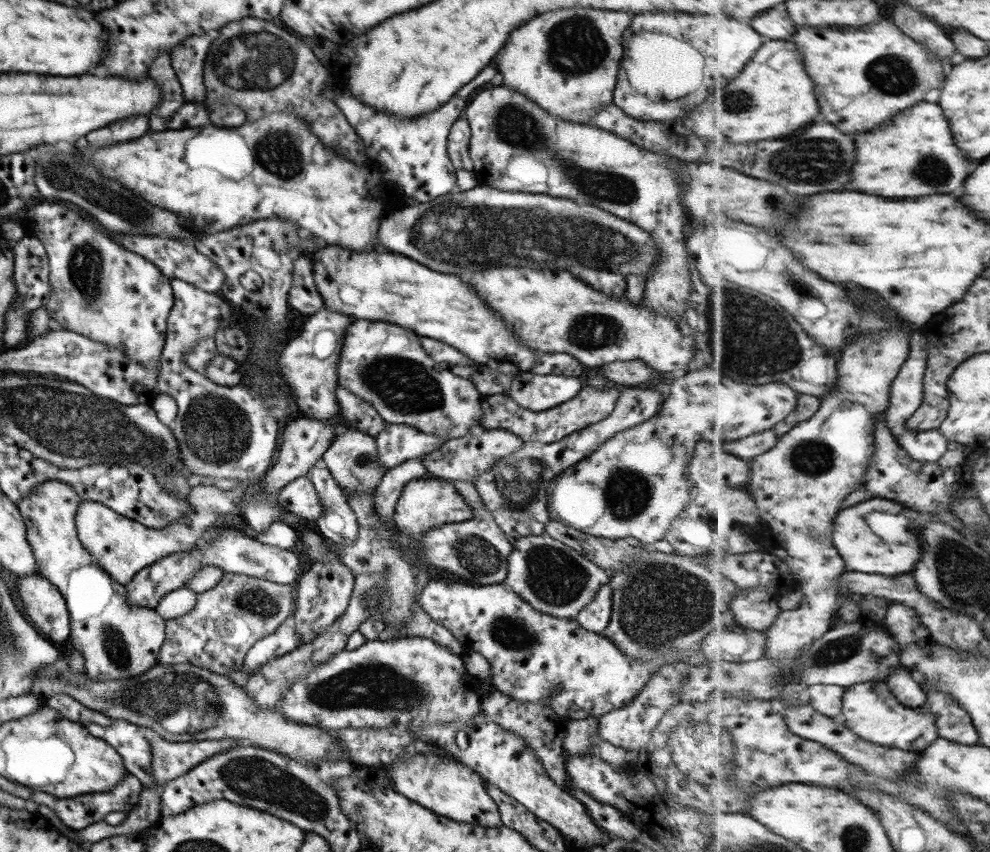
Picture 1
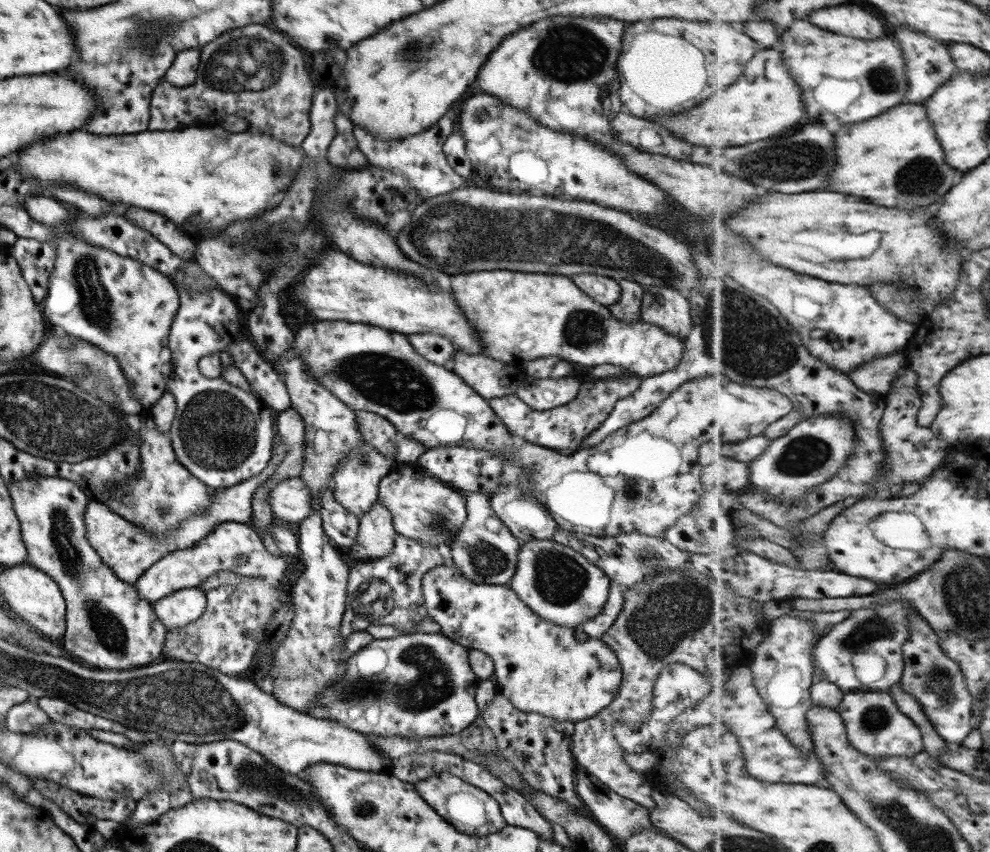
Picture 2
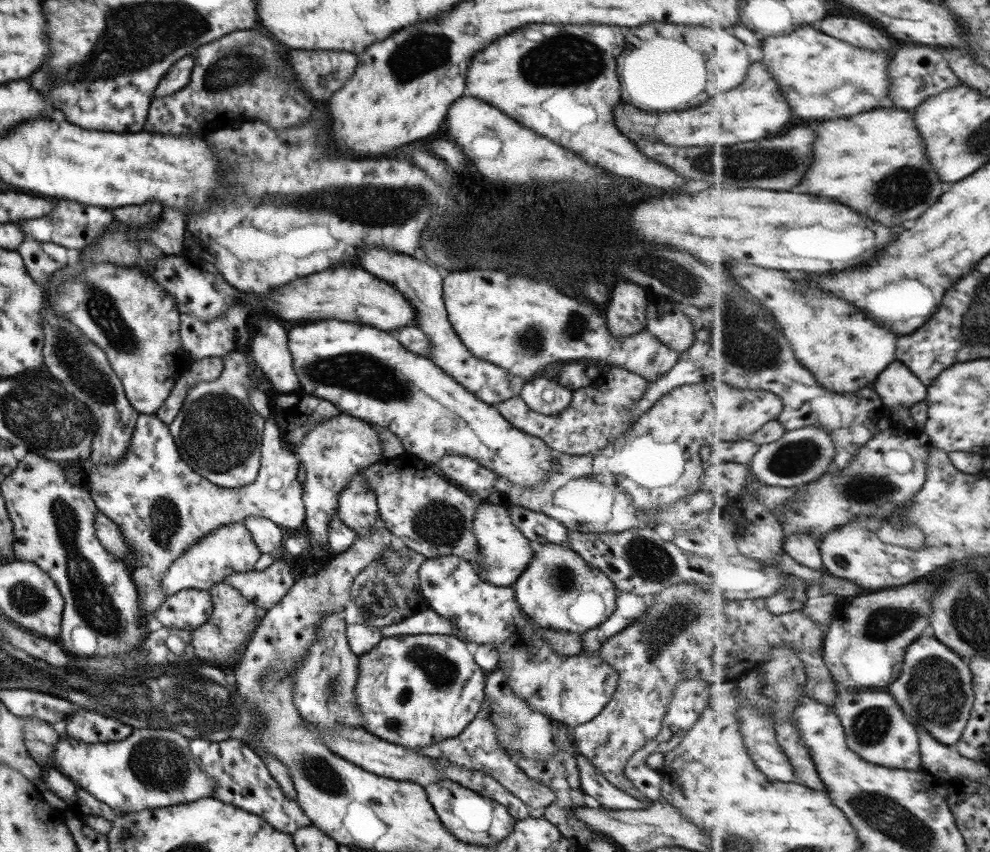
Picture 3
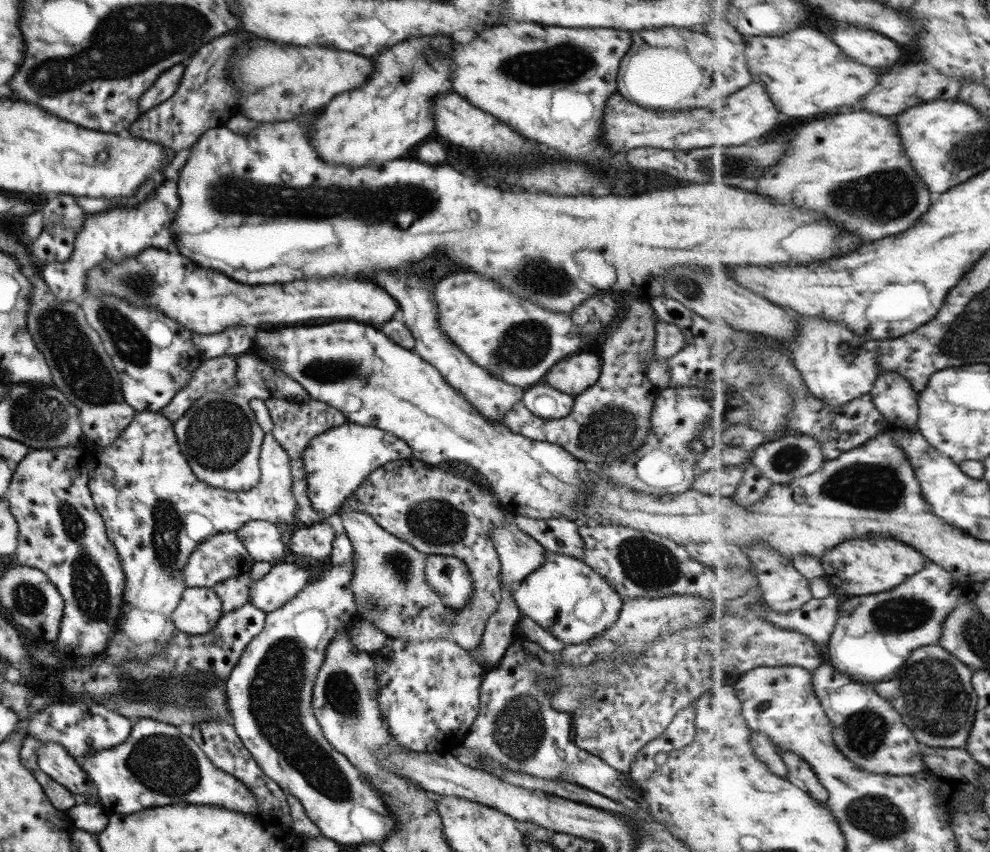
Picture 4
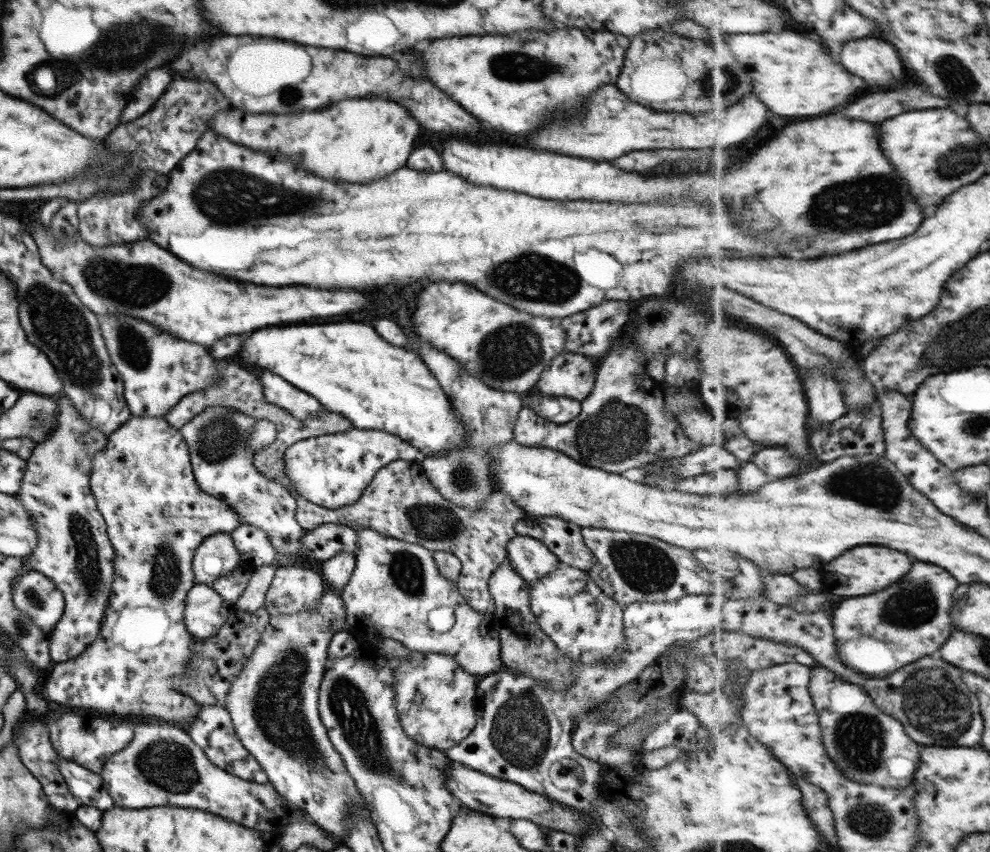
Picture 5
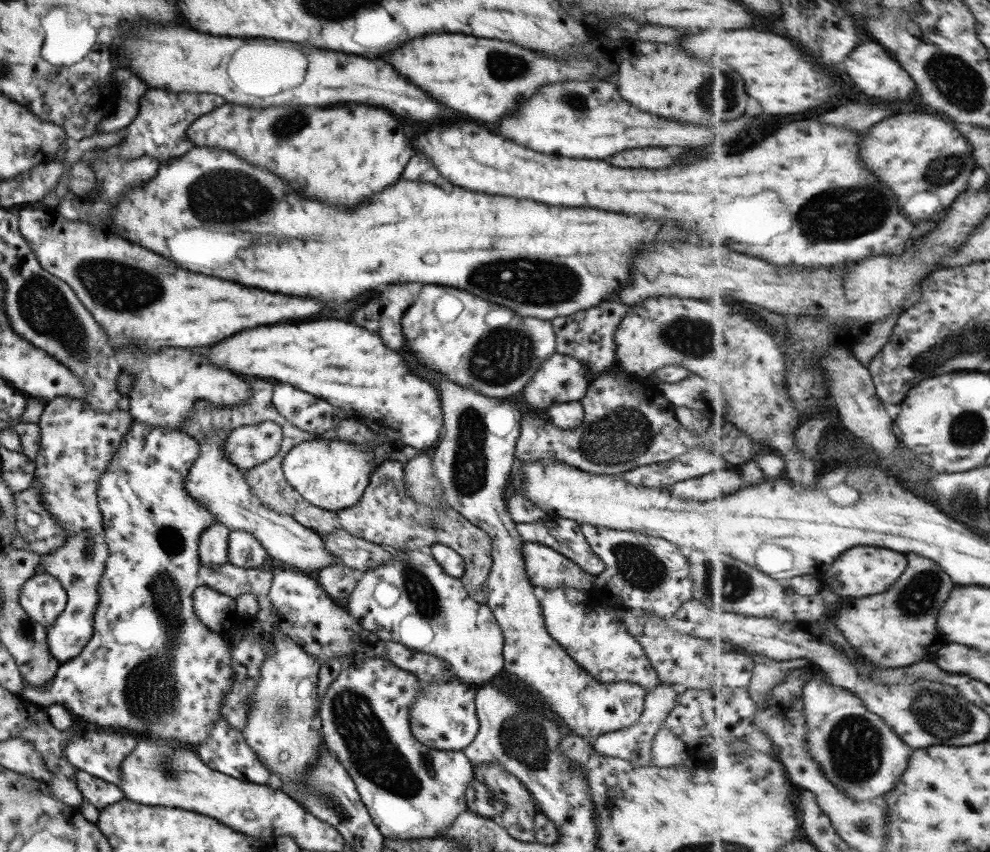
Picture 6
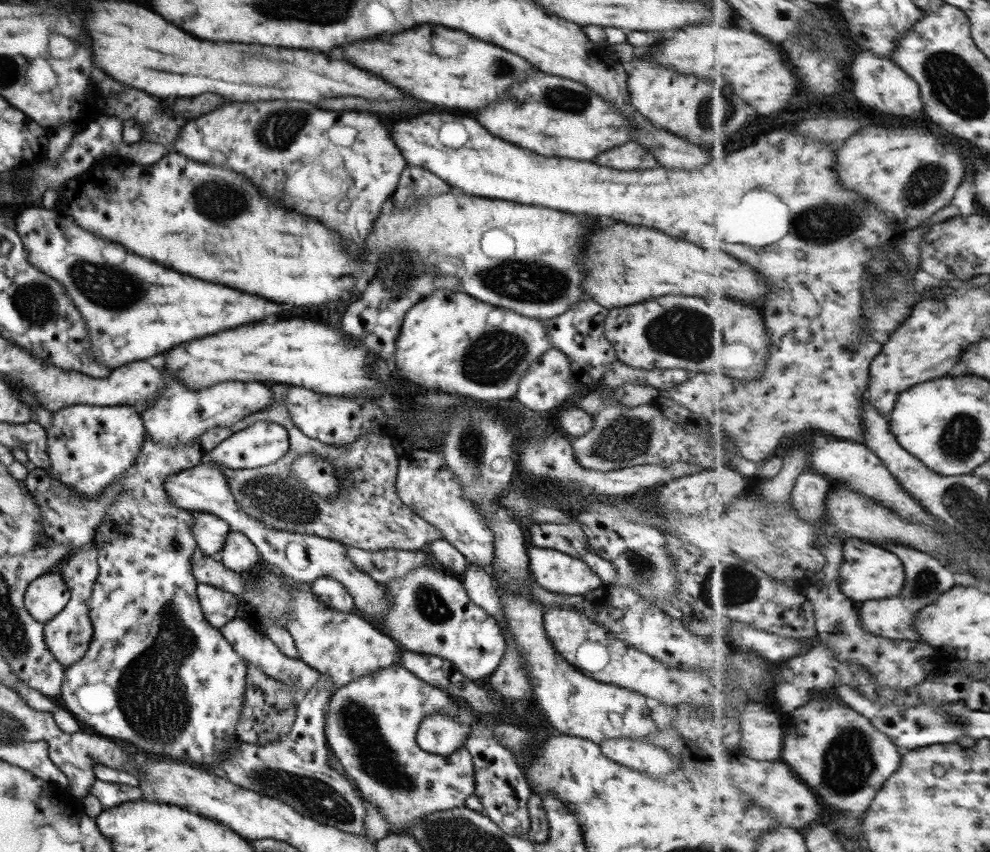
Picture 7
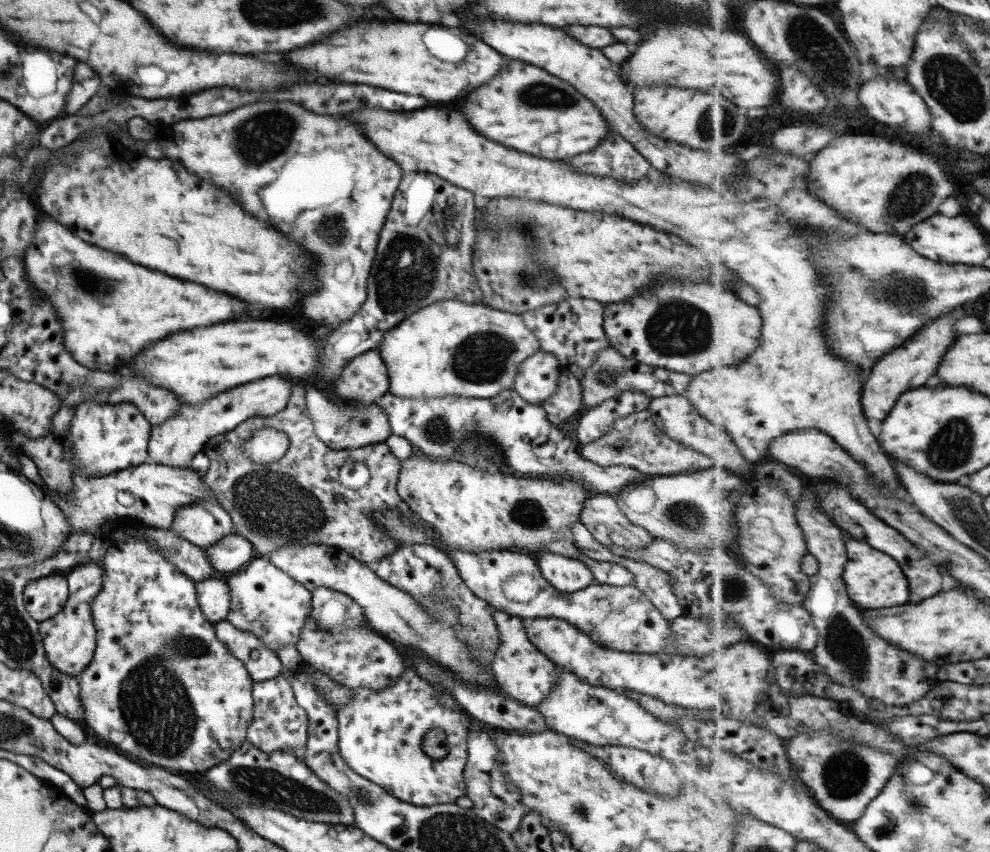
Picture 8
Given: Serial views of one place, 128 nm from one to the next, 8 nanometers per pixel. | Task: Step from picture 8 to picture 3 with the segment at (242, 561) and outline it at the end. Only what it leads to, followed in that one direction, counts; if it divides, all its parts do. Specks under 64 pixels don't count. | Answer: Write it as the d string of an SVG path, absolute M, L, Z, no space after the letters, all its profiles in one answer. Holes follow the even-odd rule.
M251 516L242 523L248 528L251 540L259 552L281 553L282 537L279 526L259 516Z

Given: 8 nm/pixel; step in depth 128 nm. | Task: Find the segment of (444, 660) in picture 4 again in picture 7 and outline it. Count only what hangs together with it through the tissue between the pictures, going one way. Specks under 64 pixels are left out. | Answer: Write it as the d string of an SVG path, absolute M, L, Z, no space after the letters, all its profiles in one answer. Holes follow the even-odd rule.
M453 698L453 702L456 704L454 716L434 712L421 720L415 733L417 746L421 750L447 757L463 746L476 716L461 698Z

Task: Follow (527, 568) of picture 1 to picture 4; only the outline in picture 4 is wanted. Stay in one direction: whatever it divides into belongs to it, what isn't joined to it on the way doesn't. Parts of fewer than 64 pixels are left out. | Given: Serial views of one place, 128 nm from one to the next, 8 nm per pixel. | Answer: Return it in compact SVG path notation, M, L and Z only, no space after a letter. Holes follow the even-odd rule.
M545 551L543 564L512 589L519 611L564 645L583 644L603 634L617 619L620 596L582 559Z

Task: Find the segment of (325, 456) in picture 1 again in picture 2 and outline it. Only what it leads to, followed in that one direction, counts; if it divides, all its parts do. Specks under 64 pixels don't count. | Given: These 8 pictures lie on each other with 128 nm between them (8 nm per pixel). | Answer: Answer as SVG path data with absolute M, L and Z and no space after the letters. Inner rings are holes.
M365 442L346 452L345 458L340 460L332 474L331 487L333 498L349 512L359 517L376 503L378 497L378 482L390 471L394 465L393 459L387 459L377 452L377 449Z

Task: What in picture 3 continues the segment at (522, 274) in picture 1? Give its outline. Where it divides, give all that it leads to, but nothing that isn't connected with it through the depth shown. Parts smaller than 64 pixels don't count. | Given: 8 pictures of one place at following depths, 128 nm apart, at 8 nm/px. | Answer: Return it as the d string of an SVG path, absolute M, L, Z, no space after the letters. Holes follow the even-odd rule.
M463 270L451 272L443 278L441 297L447 310L447 320L461 344L467 348L474 358L491 362L494 366L505 370L509 375L521 377L525 381L538 376L549 364L558 361L587 361L606 367L608 364L621 366L633 372L648 383L665 375L677 362L679 352L661 344L646 330L633 335L613 339L609 335L607 322L602 309L570 298L569 293L560 288L549 286L545 282L537 282L531 278L509 276L505 272L491 270Z

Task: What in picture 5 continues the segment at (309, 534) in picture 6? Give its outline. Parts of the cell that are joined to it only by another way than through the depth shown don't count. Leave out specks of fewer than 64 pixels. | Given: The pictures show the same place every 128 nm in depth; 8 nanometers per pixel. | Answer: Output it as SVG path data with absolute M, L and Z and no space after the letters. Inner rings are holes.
M212 405L194 416L187 424L182 424L178 432L189 451L190 467L192 468L194 481L205 494L217 500L222 500L229 508L232 508L236 512L241 525L248 524L262 530L268 536L269 542L277 554L303 556L300 539L304 537L306 531L294 519L295 498L281 484L271 482L261 476L260 472L257 472L252 463L253 453L246 448L247 440L251 439L254 422L255 420L250 416L245 416L238 410L232 410L229 406Z

